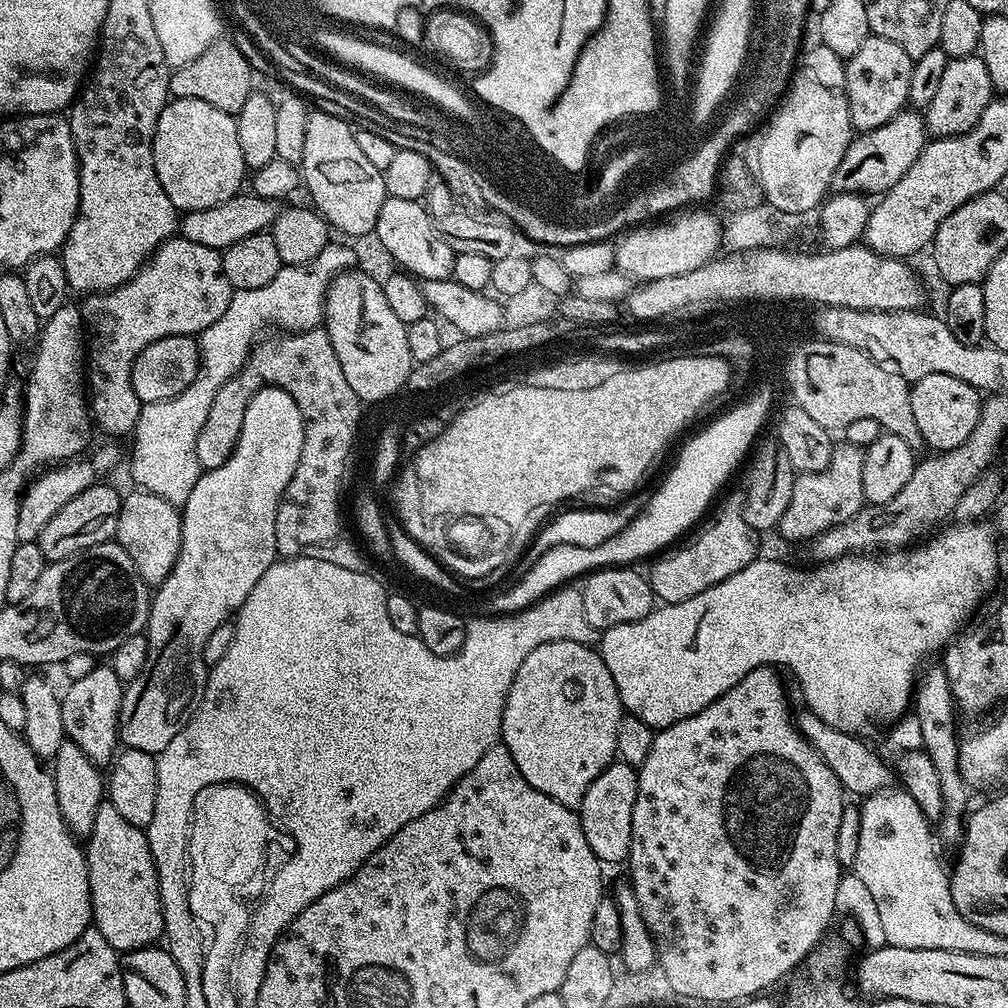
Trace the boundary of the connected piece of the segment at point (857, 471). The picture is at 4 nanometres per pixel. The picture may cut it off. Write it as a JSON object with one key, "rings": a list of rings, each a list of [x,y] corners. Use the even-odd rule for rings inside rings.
{"rings":[[[840,442],[833,447],[830,466],[826,466],[826,470],[814,474],[799,473],[794,482],[794,494],[790,494],[790,506],[786,506],[786,514],[780,519],[779,535],[788,540],[807,542],[854,518],[866,504],[862,490],[863,461],[863,451],[850,450],[847,443]]]}

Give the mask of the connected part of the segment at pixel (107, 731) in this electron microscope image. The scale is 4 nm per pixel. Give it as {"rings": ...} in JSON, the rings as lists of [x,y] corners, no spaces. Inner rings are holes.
{"rings":[[[98,666],[94,670],[90,670],[90,674],[71,681],[67,687],[68,689],[63,689],[60,698],[60,705],[62,706],[62,726],[64,727],[65,737],[74,741],[82,750],[82,754],[86,754],[86,758],[90,758],[90,762],[94,762],[98,766],[111,765],[118,751],[120,707],[122,706],[125,685],[118,678],[118,674],[114,674],[112,667]]]}

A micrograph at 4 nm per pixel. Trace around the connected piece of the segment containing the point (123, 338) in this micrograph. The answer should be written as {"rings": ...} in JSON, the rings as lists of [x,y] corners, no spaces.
{"rings":[[[177,234],[157,246],[134,278],[109,292],[93,292],[83,297],[90,415],[95,427],[108,435],[105,437],[127,437],[138,422],[142,405],[132,385],[132,367],[138,354],[162,338],[204,332],[222,318],[233,291],[222,270],[221,253]]]}

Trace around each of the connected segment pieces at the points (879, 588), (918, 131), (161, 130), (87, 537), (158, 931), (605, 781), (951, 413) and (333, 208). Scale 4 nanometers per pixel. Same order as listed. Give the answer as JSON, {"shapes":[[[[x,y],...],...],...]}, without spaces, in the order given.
{"shapes":[[[[953,523],[948,526],[950,528],[945,527],[939,534],[929,535],[915,546],[903,550],[884,550],[879,554],[843,556],[841,560],[817,563],[812,567],[816,569],[795,568],[794,565],[783,564],[780,560],[757,558],[750,562],[750,566],[738,570],[738,574],[730,574],[730,578],[710,586],[710,590],[702,590],[702,594],[694,594],[694,598],[686,598],[686,602],[661,603],[653,607],[652,612],[646,614],[646,618],[638,618],[638,622],[626,622],[603,629],[598,641],[598,651],[606,662],[606,670],[610,670],[610,678],[614,678],[614,686],[620,695],[623,711],[627,715],[637,716],[654,730],[668,728],[674,722],[682,722],[710,706],[710,702],[726,694],[726,690],[738,686],[738,682],[742,682],[742,678],[746,678],[750,670],[779,666],[781,669],[789,668],[792,671],[792,676],[804,695],[803,707],[816,714],[828,726],[848,733],[864,734],[867,728],[872,728],[875,724],[891,725],[901,719],[907,713],[904,711],[907,708],[909,711],[913,703],[917,675],[921,671],[922,662],[932,658],[927,656],[934,655],[936,651],[937,655],[952,643],[956,633],[976,615],[980,605],[984,603],[988,594],[984,592],[990,591],[996,584],[996,540],[984,524],[986,523]]],[[[905,110],[894,114],[890,122],[878,126],[869,132],[859,133],[850,143],[842,162],[838,162],[838,170],[834,170],[832,188],[839,192],[854,192],[859,194],[883,194],[889,192],[914,166],[914,158],[924,148],[926,143],[926,129],[924,117],[919,111]]],[[[198,98],[169,99],[154,130],[152,153],[158,182],[162,182],[166,198],[170,198],[170,202],[181,213],[206,210],[206,206],[218,206],[218,202],[234,198],[241,191],[240,183],[243,180],[245,183],[246,180],[242,146],[238,146],[235,115],[218,110],[218,106],[210,106],[210,102],[198,102]]],[[[103,483],[92,484],[82,490],[78,498],[70,498],[70,502],[66,502],[66,506],[62,506],[62,510],[58,510],[58,514],[54,514],[50,522],[46,522],[38,541],[45,561],[69,560],[71,556],[77,556],[90,546],[107,544],[115,537],[122,496],[110,485]]],[[[102,803],[98,806],[98,814],[94,814],[94,830],[86,840],[86,855],[92,899],[92,924],[100,931],[102,938],[106,938],[106,942],[110,942],[110,946],[121,954],[131,954],[140,948],[155,945],[164,934],[164,907],[160,901],[160,879],[148,845],[147,831],[126,822],[126,818],[122,818],[122,814],[118,814],[112,804]]],[[[613,762],[606,770],[602,770],[602,774],[598,774],[598,778],[594,778],[594,782],[590,782],[590,790],[586,790],[582,798],[578,809],[582,834],[586,834],[586,842],[590,842],[590,850],[594,850],[601,865],[623,865],[630,854],[634,802],[638,790],[637,775],[633,765]]],[[[926,374],[926,378],[915,381],[911,385],[909,398],[910,407],[914,410],[914,419],[918,424],[918,431],[922,434],[925,445],[936,452],[949,452],[954,450],[954,446],[962,446],[962,442],[970,438],[970,432],[974,430],[980,417],[981,393],[958,378],[950,378],[950,374]]],[[[312,110],[308,113],[308,117],[306,118],[306,150],[302,150],[302,162],[298,165],[302,173],[303,187],[305,189],[308,187],[308,192],[312,195],[312,200],[310,200],[311,207],[315,208],[316,211],[323,216],[324,221],[335,229],[335,231],[337,228],[338,231],[345,232],[348,236],[364,236],[367,232],[368,235],[375,233],[376,223],[378,222],[378,210],[382,210],[382,202],[388,196],[388,191],[384,185],[384,173],[376,169],[375,166],[362,155],[362,149],[358,146],[358,138],[356,137],[353,125],[349,123],[343,115],[333,114],[328,110],[320,111],[324,112],[316,112],[316,110]]]]}

